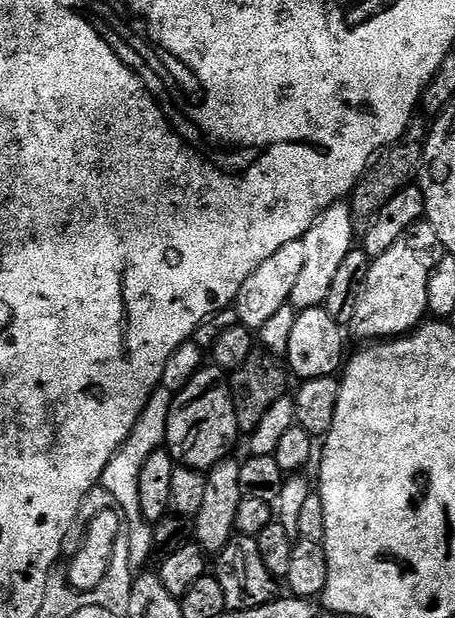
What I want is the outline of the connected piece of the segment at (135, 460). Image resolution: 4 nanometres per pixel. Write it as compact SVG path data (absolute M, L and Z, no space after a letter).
M166 388L154 390L142 415L138 415L138 423L130 431L128 438L122 443L122 447L112 456L110 463L106 463L106 471L100 476L100 485L110 491L116 500L116 509L122 514L126 522L126 536L130 543L130 563L133 570L140 571L144 565L154 556L155 535L153 526L142 515L142 503L138 495L138 475L142 475L142 467L146 464L146 459L154 455L154 451L165 448L166 427L170 419L170 407L174 394Z

